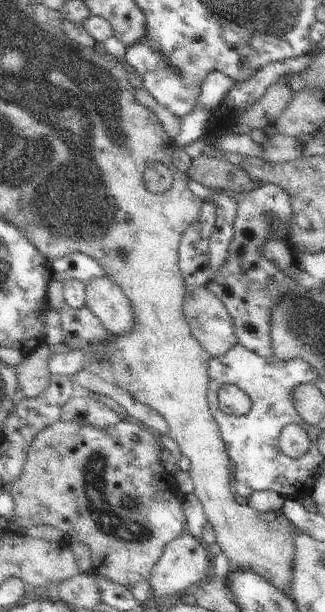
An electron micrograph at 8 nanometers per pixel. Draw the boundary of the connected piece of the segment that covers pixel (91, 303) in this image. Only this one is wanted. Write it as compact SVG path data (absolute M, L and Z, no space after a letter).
M112 276L89 284L87 306L97 313L108 332L118 341L139 326L135 302Z

